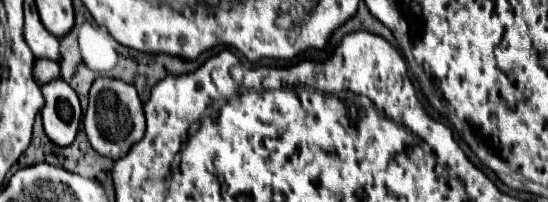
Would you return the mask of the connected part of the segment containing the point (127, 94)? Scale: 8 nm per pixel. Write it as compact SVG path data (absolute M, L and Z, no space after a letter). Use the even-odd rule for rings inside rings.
M96 78L90 88L90 104L84 116L84 130L92 148L112 160L126 156L132 144L142 140L146 128L142 102L136 94L136 88L114 78Z

